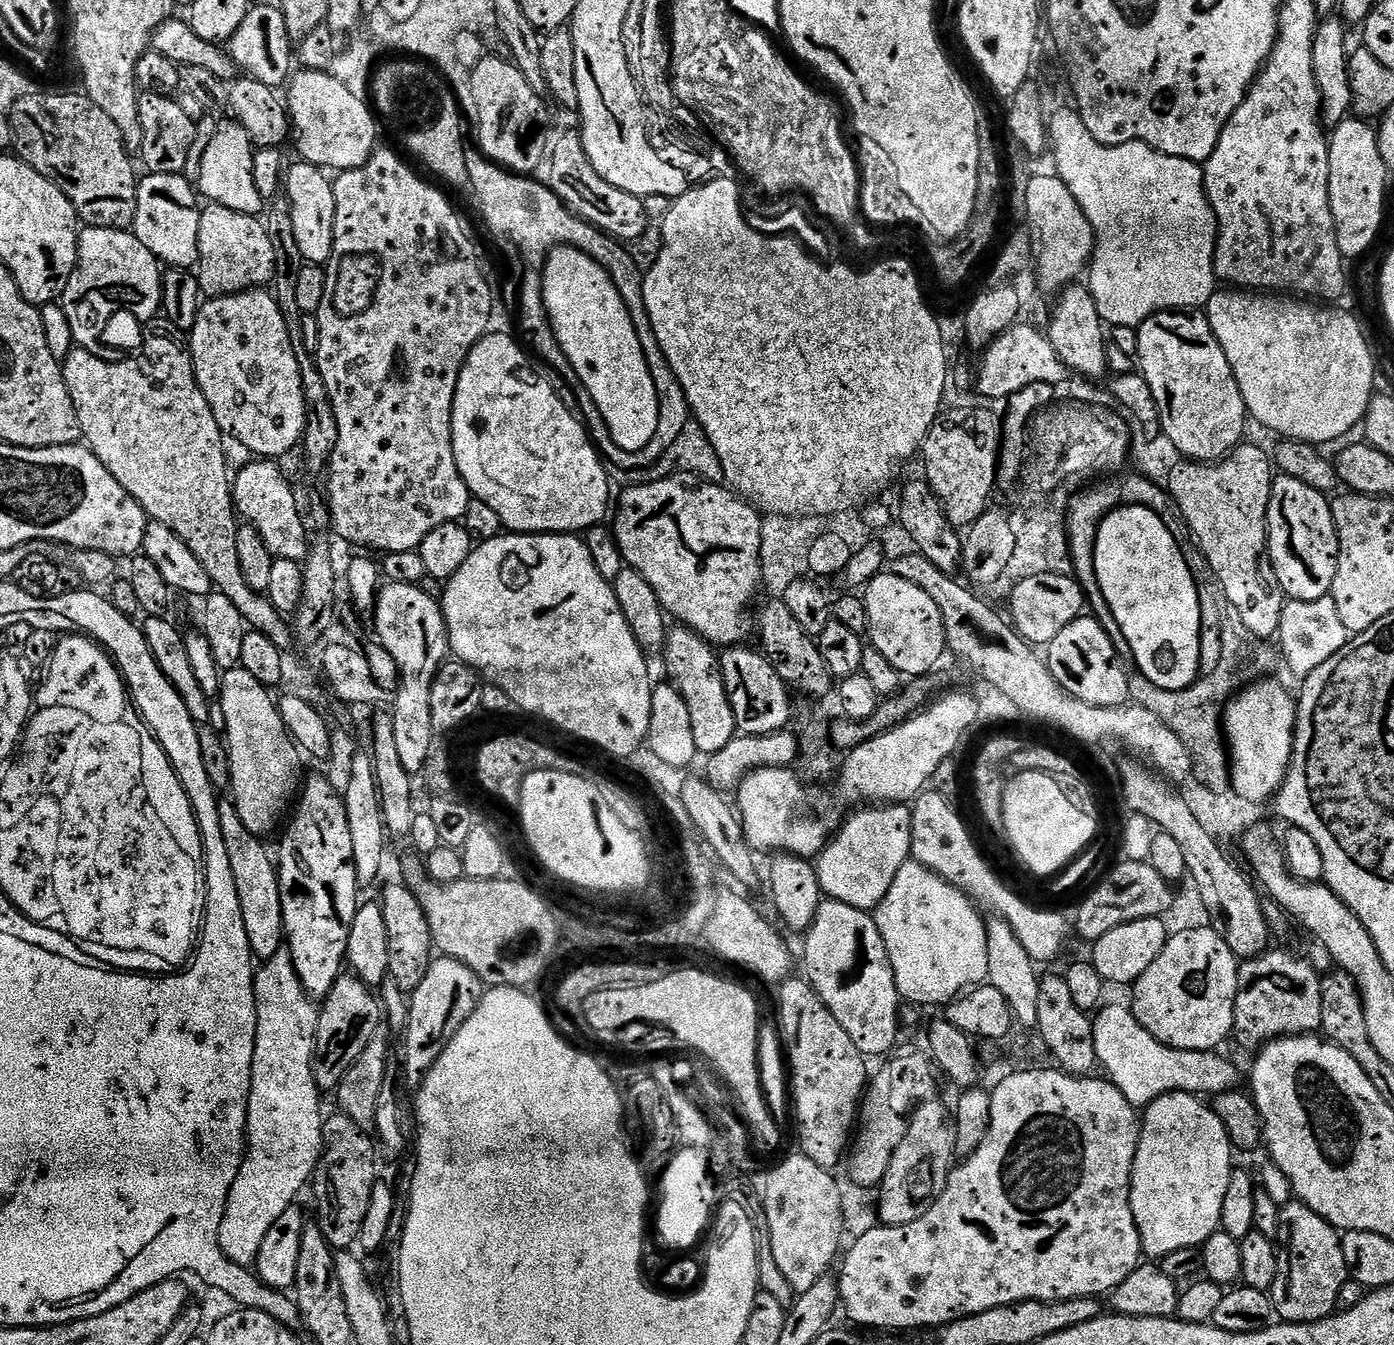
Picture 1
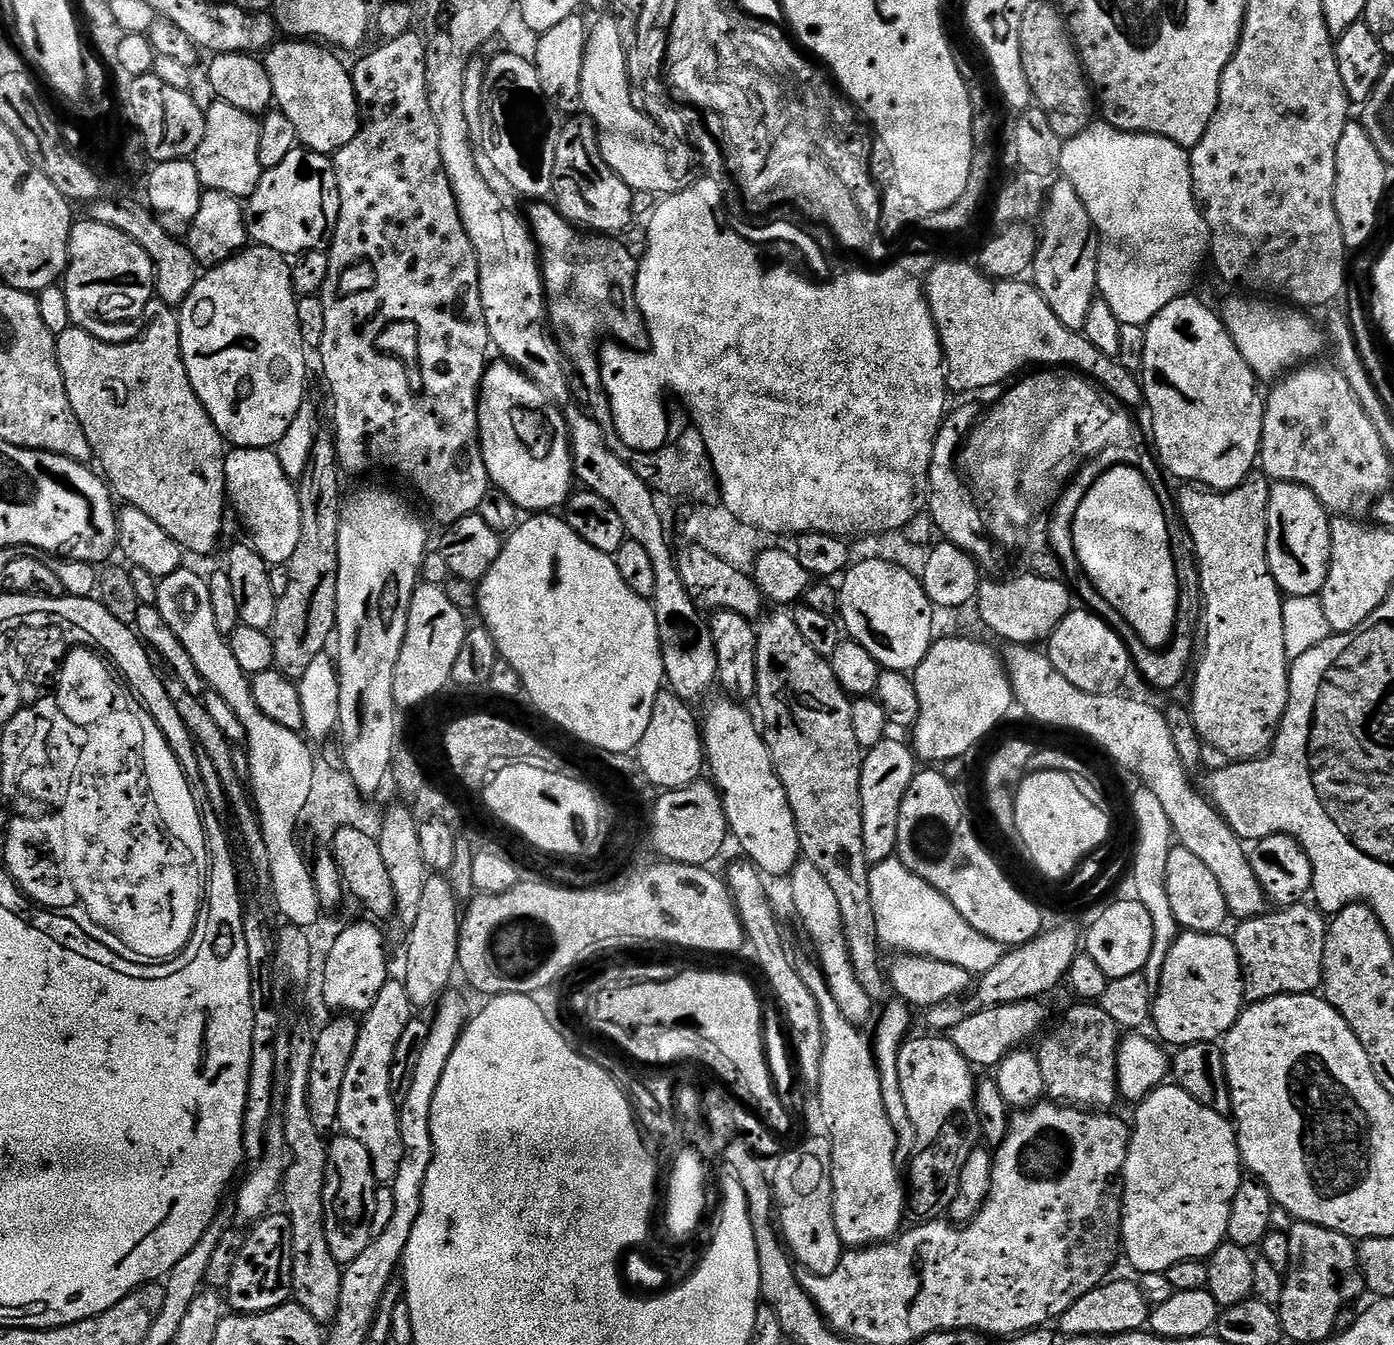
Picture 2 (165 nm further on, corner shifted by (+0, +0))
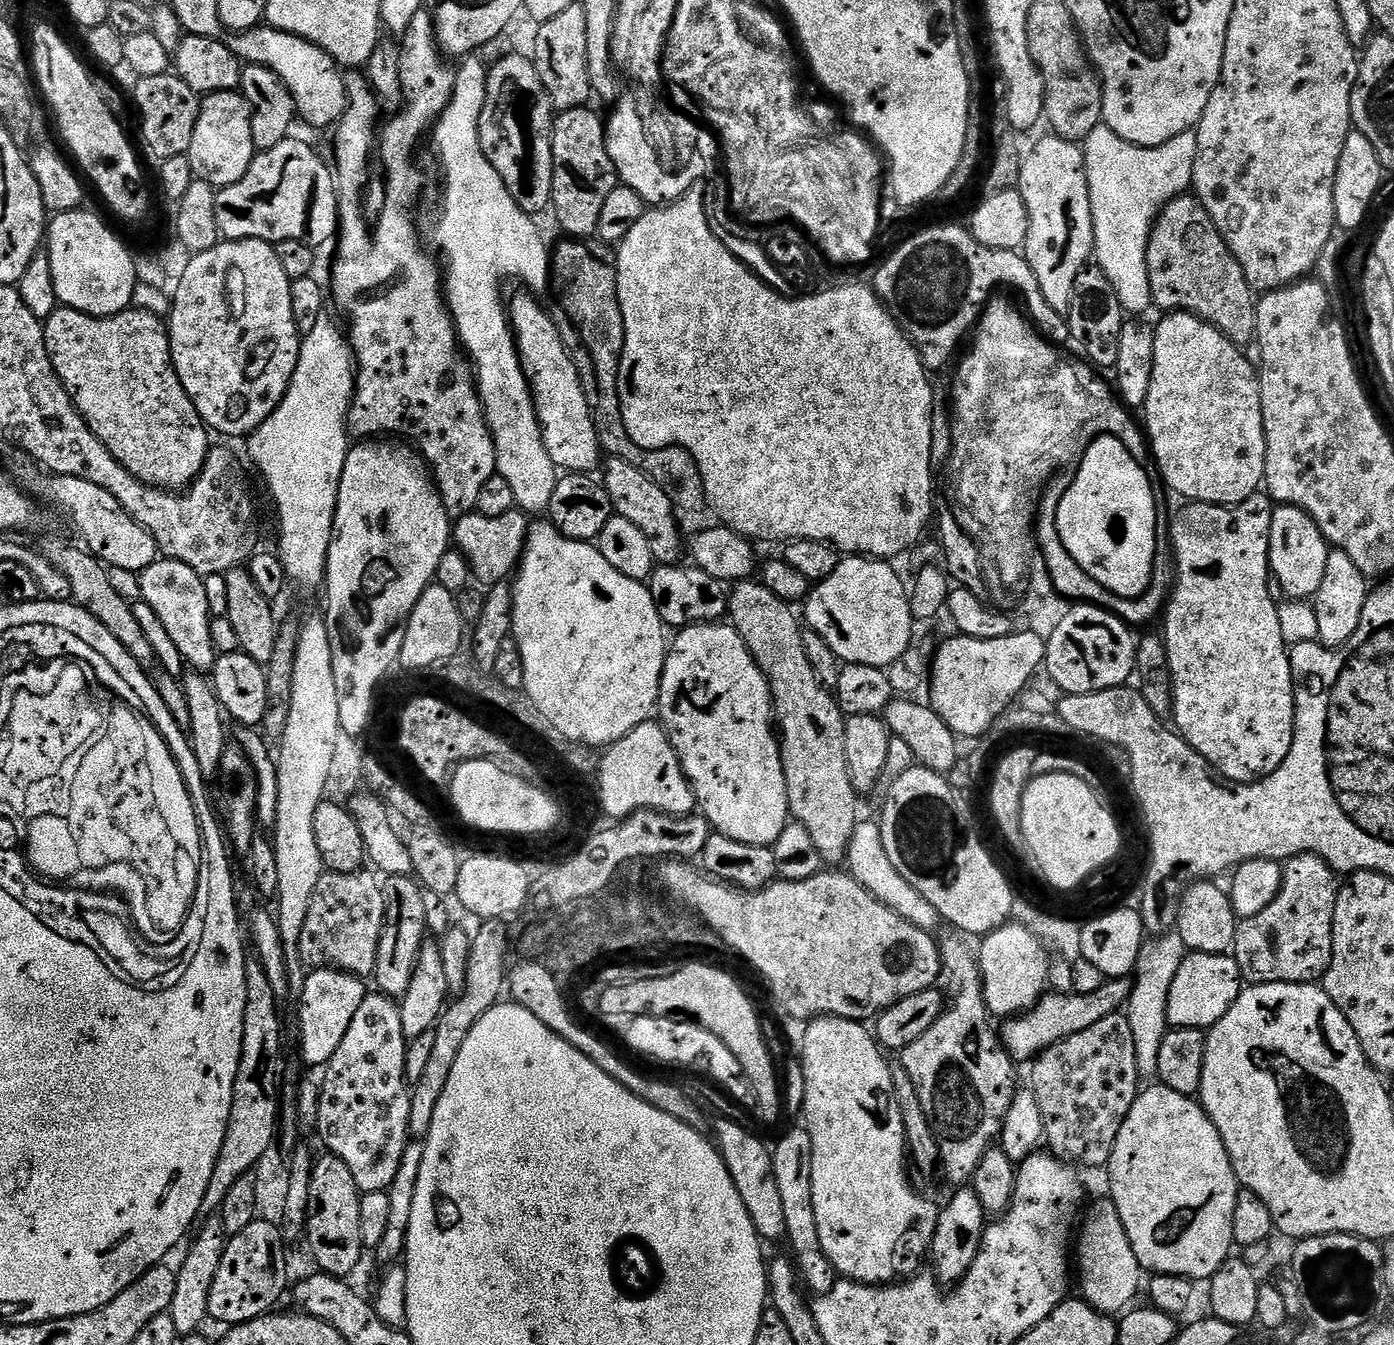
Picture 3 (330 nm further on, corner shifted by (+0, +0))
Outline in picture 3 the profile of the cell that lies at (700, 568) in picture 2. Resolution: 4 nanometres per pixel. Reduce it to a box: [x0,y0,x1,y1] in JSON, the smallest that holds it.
[602,459,681,565]

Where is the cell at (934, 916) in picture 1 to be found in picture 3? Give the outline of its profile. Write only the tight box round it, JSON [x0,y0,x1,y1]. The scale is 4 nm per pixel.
[846,823,941,930]

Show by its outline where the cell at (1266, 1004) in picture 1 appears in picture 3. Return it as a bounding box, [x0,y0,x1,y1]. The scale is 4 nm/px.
[1234,852,1337,984]

